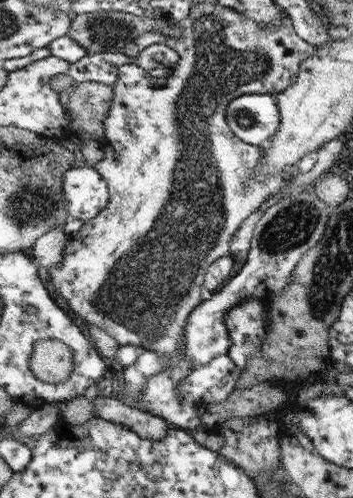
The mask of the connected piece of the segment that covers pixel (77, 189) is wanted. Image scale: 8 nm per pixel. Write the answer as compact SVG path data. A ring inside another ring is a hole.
M93 166L73 168L67 171L64 194L71 218L89 223L110 204L110 187L103 175Z

